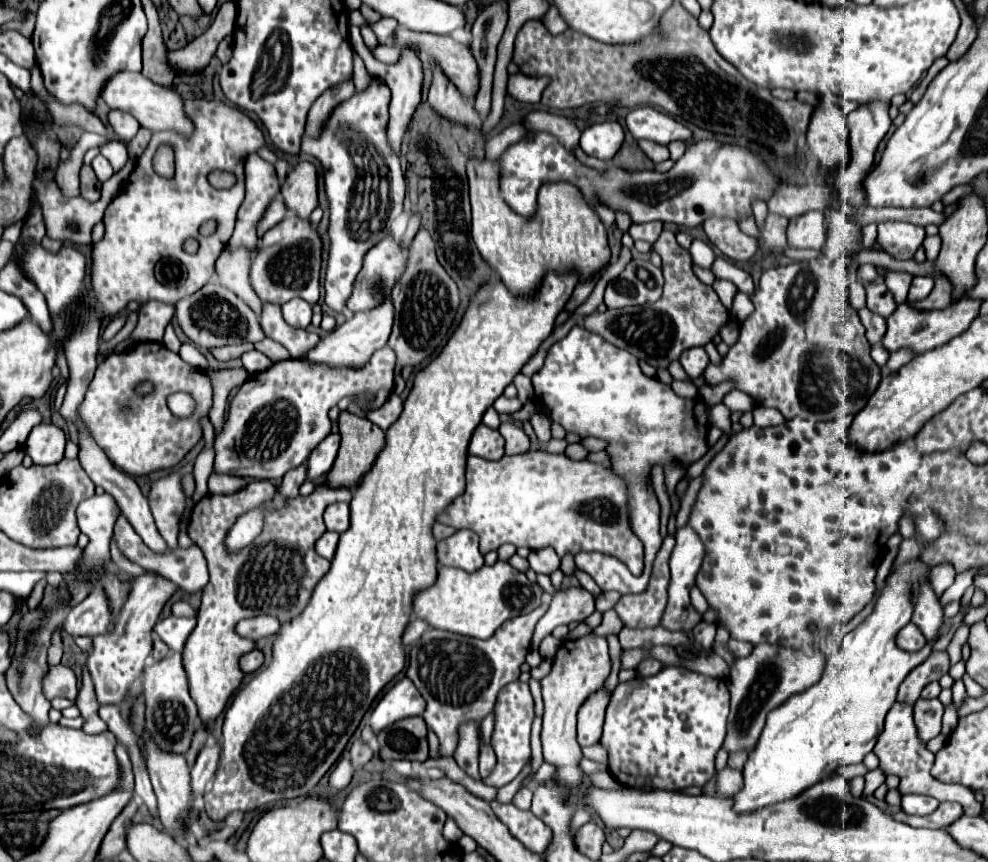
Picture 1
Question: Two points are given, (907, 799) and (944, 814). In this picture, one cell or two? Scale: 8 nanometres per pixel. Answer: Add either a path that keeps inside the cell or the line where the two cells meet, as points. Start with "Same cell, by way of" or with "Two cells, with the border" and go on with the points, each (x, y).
Two cells, with the border (902, 811), (919, 817), (928, 816), (941, 803)

